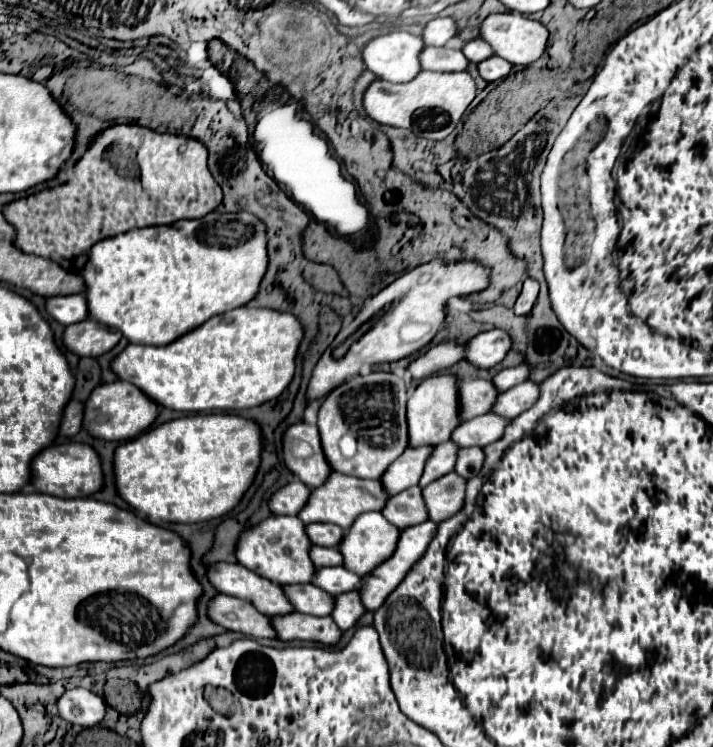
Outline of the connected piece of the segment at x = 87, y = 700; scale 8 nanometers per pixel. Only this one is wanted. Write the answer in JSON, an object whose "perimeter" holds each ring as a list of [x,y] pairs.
{"perimeter":[[[85,688],[67,690],[67,694],[63,694],[63,698],[59,700],[61,718],[85,728],[99,724],[105,718],[105,710],[105,700]]]}

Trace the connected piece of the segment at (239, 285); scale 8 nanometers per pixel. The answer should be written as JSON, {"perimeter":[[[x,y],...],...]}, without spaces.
{"perimeter":[[[211,212],[201,220],[179,220],[169,226],[151,226],[97,242],[81,276],[87,284],[91,318],[117,328],[131,344],[169,344],[199,328],[209,318],[251,302],[267,272],[267,226],[249,212]]]}

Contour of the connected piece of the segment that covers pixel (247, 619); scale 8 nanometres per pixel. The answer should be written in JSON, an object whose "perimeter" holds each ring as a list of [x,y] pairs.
{"perimeter":[[[219,594],[209,604],[209,616],[217,624],[221,624],[233,632],[251,636],[253,640],[277,638],[277,632],[271,626],[271,618],[261,614],[255,606],[251,606],[251,602],[241,600],[241,598]]]}

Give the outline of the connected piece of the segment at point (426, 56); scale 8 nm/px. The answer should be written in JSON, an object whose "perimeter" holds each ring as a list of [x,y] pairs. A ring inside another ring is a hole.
{"perimeter":[[[425,48],[421,54],[423,70],[437,70],[437,72],[461,72],[467,70],[469,60],[461,50],[451,48]]]}

